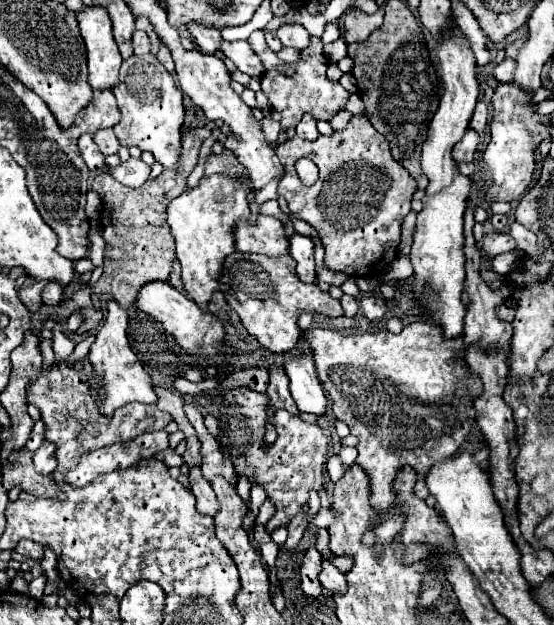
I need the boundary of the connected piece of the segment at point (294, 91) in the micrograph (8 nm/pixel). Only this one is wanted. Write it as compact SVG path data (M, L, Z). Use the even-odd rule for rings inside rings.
M310 37L310 45L300 51L300 59L294 63L296 73L292 77L282 77L284 79L282 109L272 107L272 117L282 117L282 123L280 123L282 129L296 127L304 113L312 113L312 117L328 121L332 115L336 115L344 107L346 99L350 97L350 93L342 85L328 81L326 77L328 57L324 54L323 47L324 44L320 37Z

